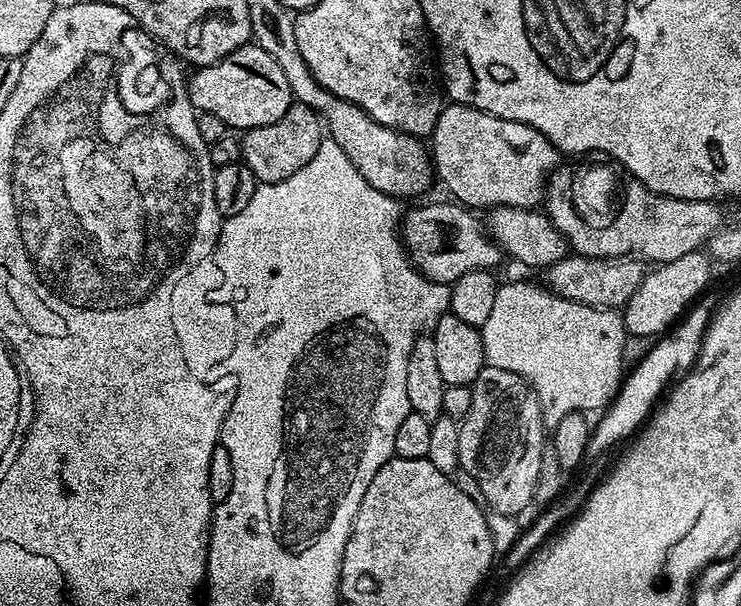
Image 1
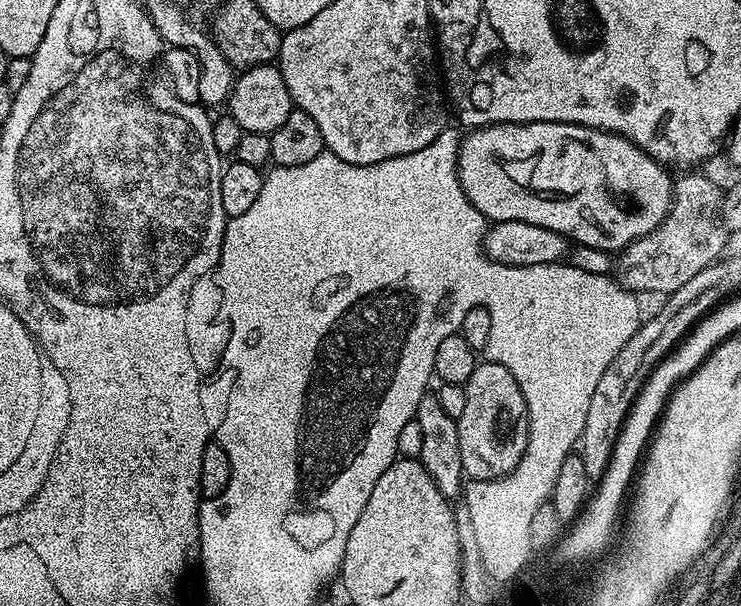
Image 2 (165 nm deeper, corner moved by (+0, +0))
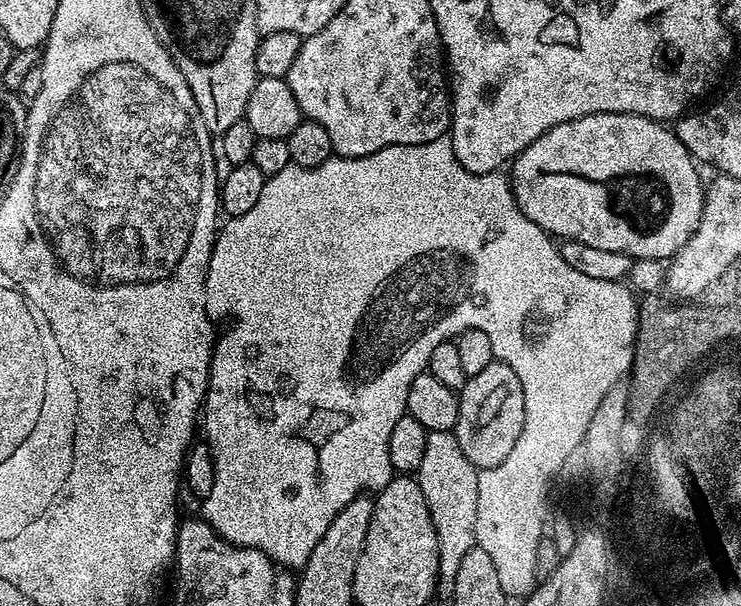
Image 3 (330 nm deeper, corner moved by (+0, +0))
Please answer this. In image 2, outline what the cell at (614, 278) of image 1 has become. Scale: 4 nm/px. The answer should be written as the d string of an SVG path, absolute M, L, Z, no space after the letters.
M692 170L689 176L675 177L672 185L672 202L661 224L642 238L630 242L615 257L614 279L629 292L662 292L669 294L678 290L698 270L721 259L724 248L725 229L721 225L721 197L719 188L708 176L699 176Z

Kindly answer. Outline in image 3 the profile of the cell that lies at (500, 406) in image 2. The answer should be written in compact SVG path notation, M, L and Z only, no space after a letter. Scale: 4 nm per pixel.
M494 362L486 366L486 370L467 377L458 395L460 405L458 406L458 422L454 431L458 438L458 446L462 446L462 454L466 454L466 458L470 458L470 462L478 470L498 466L513 449L514 442L518 441L518 436L522 432L523 390L518 374L514 374L514 370L510 370L508 364Z

